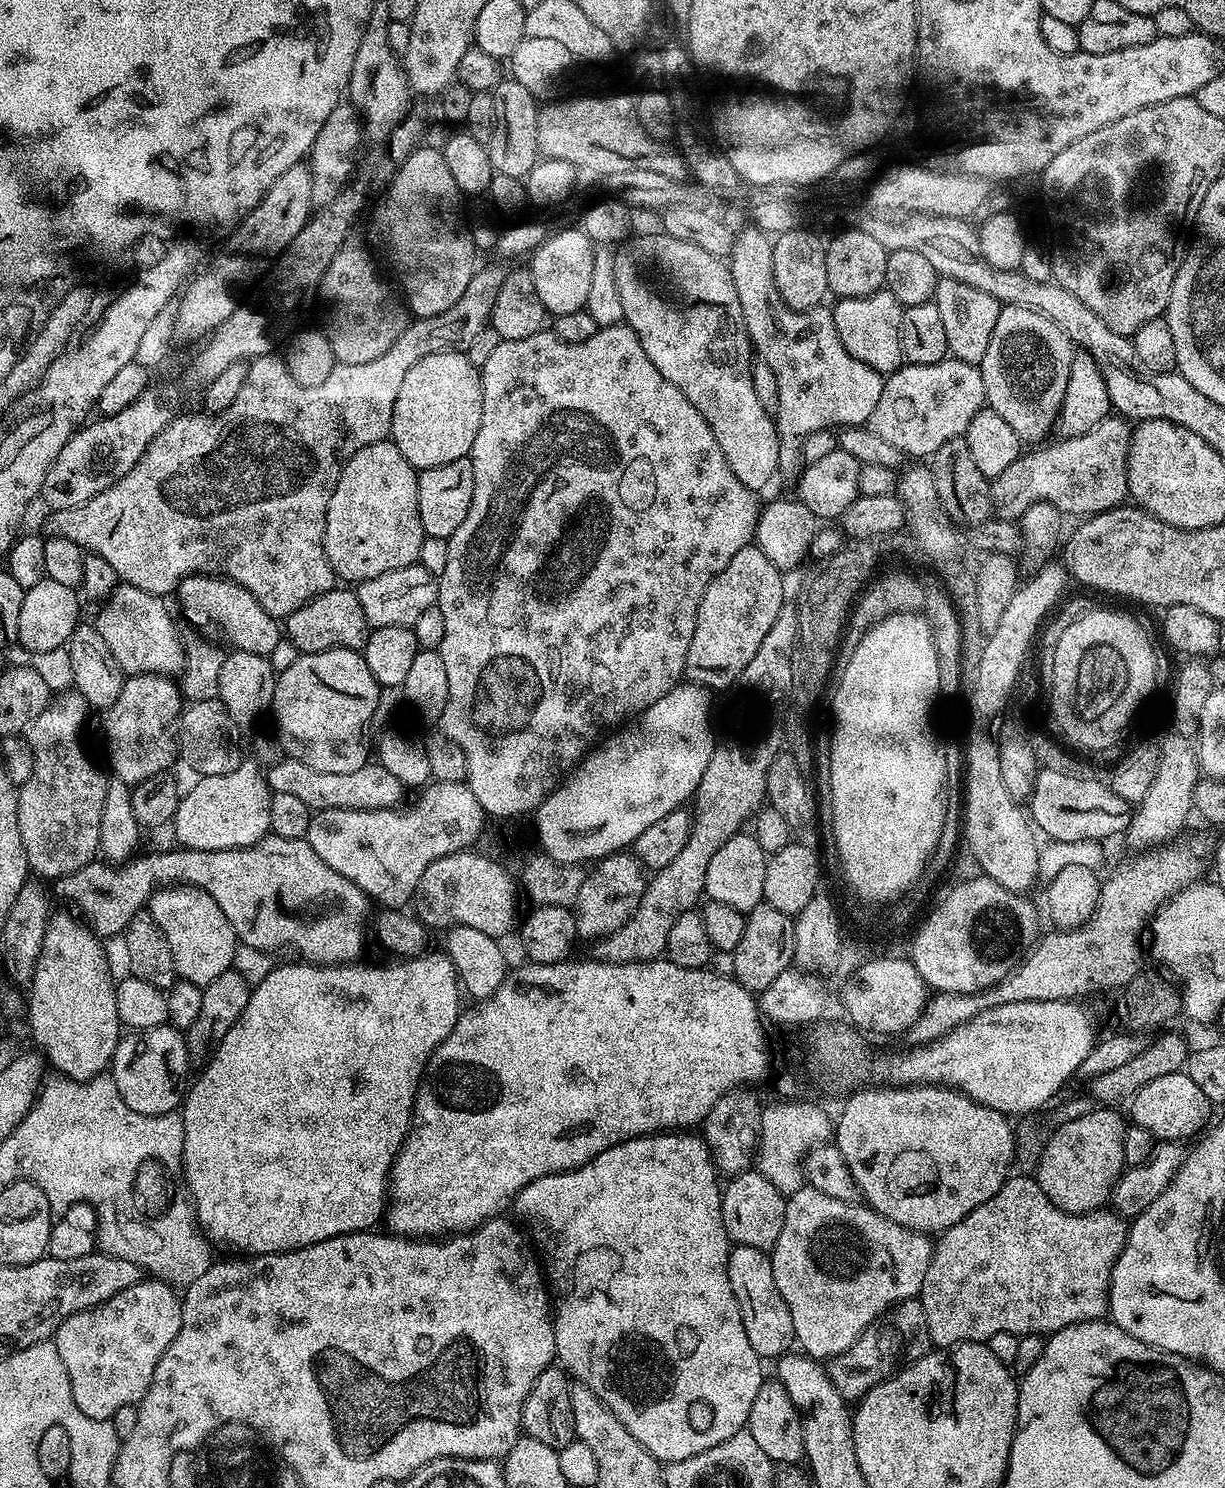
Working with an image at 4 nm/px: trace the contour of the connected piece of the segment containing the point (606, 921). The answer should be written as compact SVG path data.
M627 851L606 856L595 861L596 868L587 873L578 898L574 905L576 913L576 934L581 941L599 942L605 936L612 936L638 910L638 902L642 902L646 872L635 855Z

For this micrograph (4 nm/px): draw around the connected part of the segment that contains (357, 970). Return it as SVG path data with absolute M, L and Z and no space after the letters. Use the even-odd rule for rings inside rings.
M429 951L427 954L415 958L404 958L396 962L400 964L384 964L381 968L371 968L370 965L364 964L365 962L337 964L335 966L321 966L311 962L299 962L300 964L284 964L281 968L279 965L273 967L272 972L266 974L266 978L262 978L260 984L255 985L249 991L246 1010L242 1010L238 1022L234 1022L234 1026L230 1026L230 1030L226 1030L226 1038L222 1038L222 1042L216 1048L216 1051L212 1053L210 1059L203 1065L203 1068L205 1067L204 1073L197 1080L195 1077L194 1083L187 1089L182 1105L184 1118L184 1151L182 1153L184 1167L182 1167L182 1173L184 1182L188 1184L188 1192L192 1196L199 1230L208 1237L213 1245L229 1244L230 1247L237 1248L240 1251L237 1253L240 1254L293 1252L299 1248L310 1246L314 1242L322 1242L326 1238L345 1236L347 1232L367 1232L375 1229L379 1220L381 1223L382 1217L386 1212L386 1193L392 1164L396 1161L396 1156L400 1153L400 1148L403 1146L405 1138L408 1137L409 1128L412 1127L412 1107L416 1101L416 1091L420 1085L420 1080L424 1077L424 1067L428 1065L428 1060L434 1054L437 1046L448 1037L450 1030L454 1030L456 1020L460 1017L462 1011L462 1003L460 1004L462 985L458 979L455 966L443 951L431 952Z

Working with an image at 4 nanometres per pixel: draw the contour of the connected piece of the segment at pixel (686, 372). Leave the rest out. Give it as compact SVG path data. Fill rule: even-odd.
M667 234L659 235L637 235L615 253L614 278L618 282L618 298L622 298L624 323L638 334L646 358L658 366L662 378L674 382L674 386L694 402L702 418L706 418L730 470L734 470L734 478L738 478L742 486L761 490L778 472L778 434L775 419L762 410L754 394L754 349L742 318L742 302L738 302L738 290L734 290L729 265L721 257L706 254L706 250L691 242L682 242Z

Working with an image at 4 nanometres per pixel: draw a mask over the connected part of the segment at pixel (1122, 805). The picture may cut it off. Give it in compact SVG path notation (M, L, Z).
M1048 769L1037 775L1036 788L1031 794L1030 804L1030 816L1035 827L1041 833L1044 831L1049 841L1107 841L1107 836L1116 836L1119 832L1120 835L1127 833L1134 811L1133 805L1125 802L1105 781L1103 784L1100 778L1072 778Z

